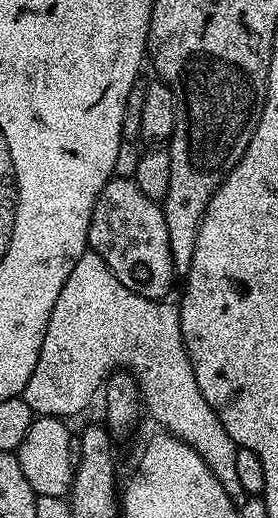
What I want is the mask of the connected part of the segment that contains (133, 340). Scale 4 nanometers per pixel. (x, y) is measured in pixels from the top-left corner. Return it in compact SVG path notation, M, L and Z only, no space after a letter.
M86 252L79 256L59 300L55 300L35 372L25 385L25 403L34 415L69 420L92 400L96 390L102 389L110 374L128 370L141 391L144 409L161 425L158 427L195 448L230 498L240 499L243 491L235 469L239 447L227 436L217 411L199 392L199 380L195 380L181 338L181 311L171 303L131 292L99 255Z

